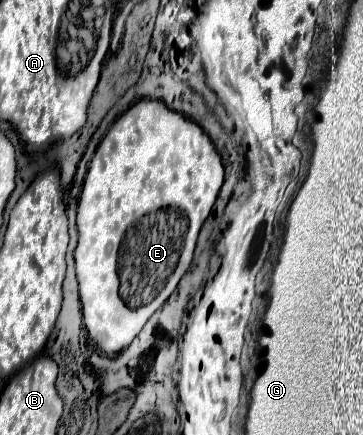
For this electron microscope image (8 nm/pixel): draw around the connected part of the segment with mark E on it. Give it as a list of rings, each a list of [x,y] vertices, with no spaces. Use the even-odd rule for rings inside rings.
[[[143,98],[113,122],[95,150],[77,206],[79,244],[75,248],[75,270],[81,312],[89,338],[101,352],[113,356],[127,348],[151,314],[177,288],[191,264],[199,230],[217,200],[221,184],[223,164],[209,136],[193,120],[169,110],[161,100]]]

